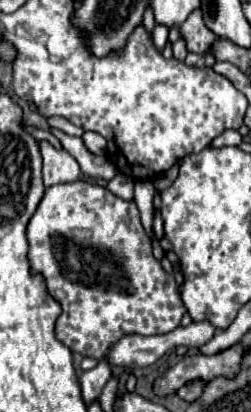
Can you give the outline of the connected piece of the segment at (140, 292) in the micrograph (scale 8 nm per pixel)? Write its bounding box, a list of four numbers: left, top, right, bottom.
[27,180,187,360]

